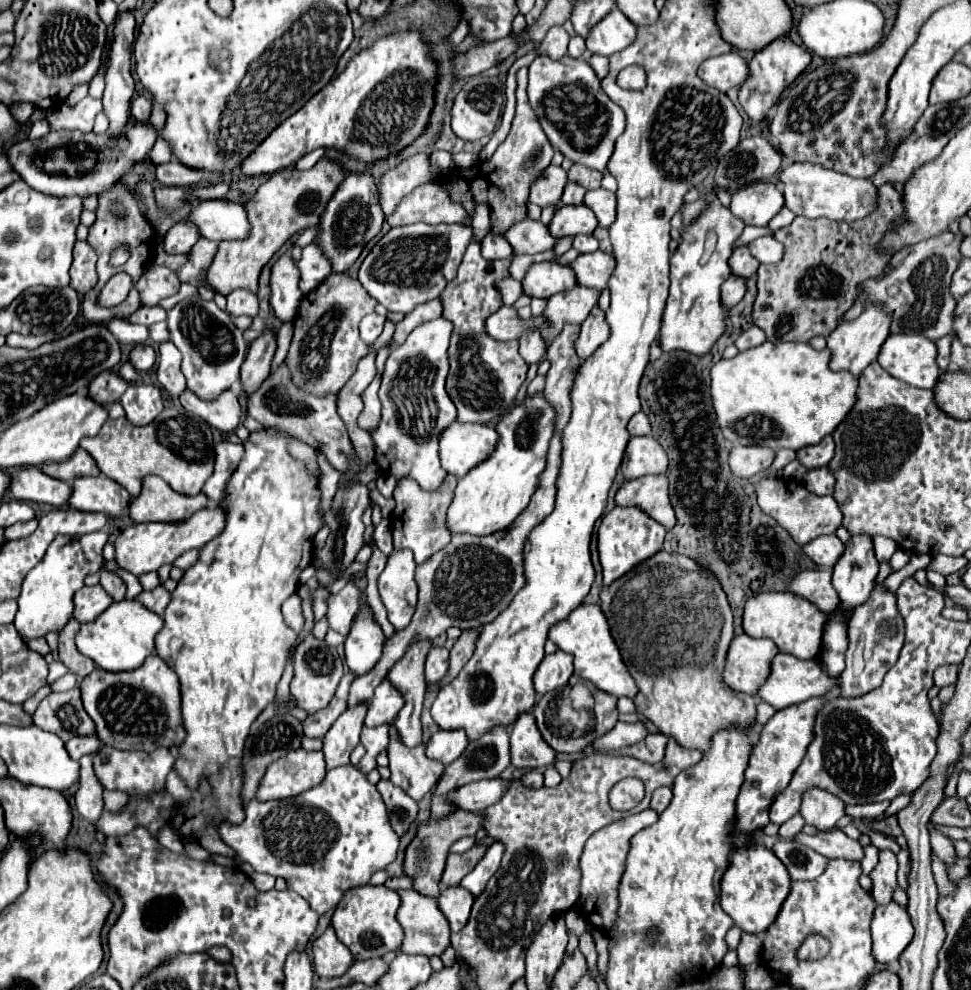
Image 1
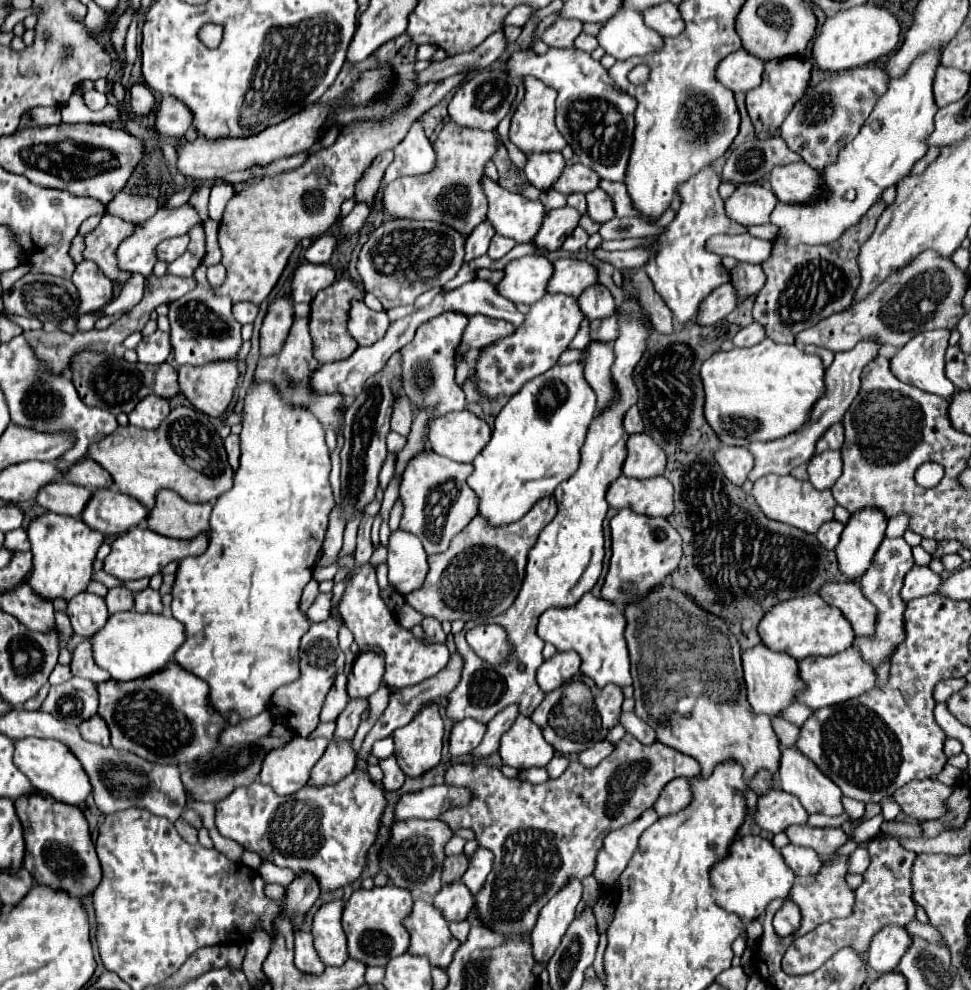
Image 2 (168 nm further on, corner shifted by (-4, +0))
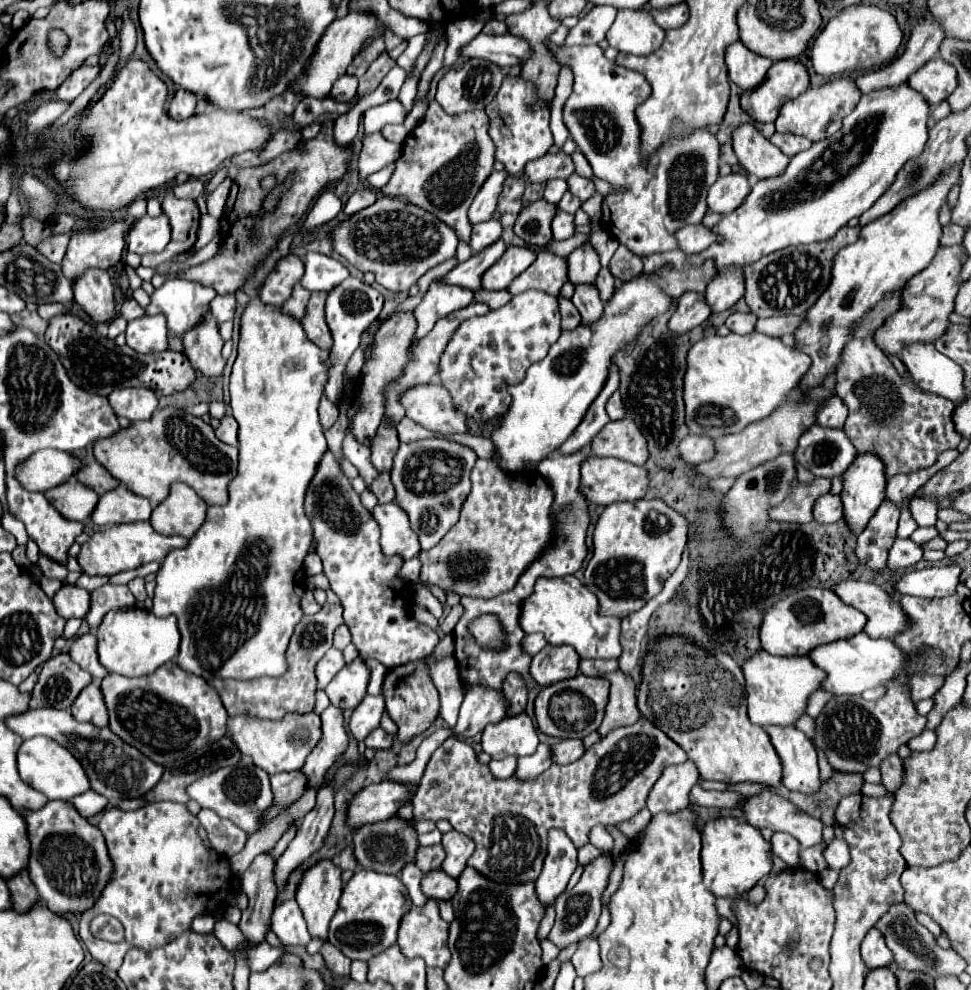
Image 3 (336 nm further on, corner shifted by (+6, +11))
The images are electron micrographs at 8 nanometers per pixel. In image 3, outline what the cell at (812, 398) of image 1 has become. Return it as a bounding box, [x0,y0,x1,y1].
[684,333,812,437]

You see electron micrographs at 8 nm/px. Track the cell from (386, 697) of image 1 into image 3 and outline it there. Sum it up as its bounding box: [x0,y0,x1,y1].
[348,695,384,741]

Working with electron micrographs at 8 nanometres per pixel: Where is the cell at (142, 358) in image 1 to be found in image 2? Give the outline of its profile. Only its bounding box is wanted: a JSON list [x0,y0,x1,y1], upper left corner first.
[136,330,172,364]

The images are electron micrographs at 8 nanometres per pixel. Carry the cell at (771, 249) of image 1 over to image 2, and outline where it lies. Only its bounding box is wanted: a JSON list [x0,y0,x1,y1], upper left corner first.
[708,234,772,264]

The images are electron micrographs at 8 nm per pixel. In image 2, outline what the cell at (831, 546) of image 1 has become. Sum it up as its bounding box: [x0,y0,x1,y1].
[816,520,844,550]

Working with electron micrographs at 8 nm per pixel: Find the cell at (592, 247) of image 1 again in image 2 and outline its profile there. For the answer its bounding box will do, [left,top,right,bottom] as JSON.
[562,228,590,252]

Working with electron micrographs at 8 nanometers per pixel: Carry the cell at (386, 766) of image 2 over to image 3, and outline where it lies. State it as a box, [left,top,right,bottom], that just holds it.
[364,727,392,749]

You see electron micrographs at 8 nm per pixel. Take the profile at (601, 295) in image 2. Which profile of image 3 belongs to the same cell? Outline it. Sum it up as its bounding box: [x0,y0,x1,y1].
[566,241,602,285]

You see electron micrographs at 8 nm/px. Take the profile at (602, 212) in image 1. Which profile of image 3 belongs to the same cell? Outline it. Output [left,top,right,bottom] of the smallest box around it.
[568,173,594,201]

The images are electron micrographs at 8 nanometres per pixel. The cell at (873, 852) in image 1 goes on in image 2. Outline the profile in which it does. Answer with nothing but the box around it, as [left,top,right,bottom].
[850,846,870,874]

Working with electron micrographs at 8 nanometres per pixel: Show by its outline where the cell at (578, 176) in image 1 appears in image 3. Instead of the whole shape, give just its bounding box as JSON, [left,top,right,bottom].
[524,153,574,183]

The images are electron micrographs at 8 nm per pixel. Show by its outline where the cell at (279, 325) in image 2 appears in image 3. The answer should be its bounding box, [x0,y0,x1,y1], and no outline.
[260,253,304,307]

